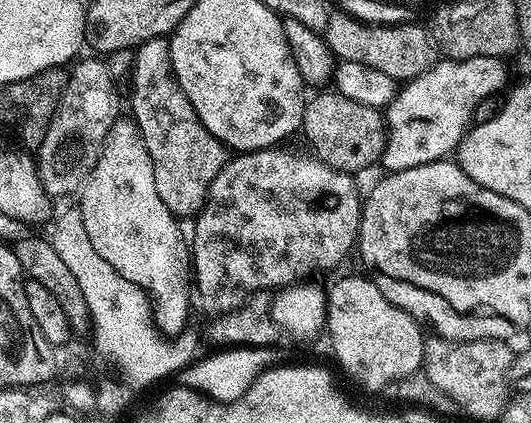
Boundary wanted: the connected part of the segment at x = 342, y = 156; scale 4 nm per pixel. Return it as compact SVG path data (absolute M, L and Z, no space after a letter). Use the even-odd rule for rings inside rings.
M319 92L315 99L308 101L303 107L303 125L301 127L301 134L307 137L307 142L312 146L314 157L319 161L324 162L326 166L332 166L335 170L342 170L344 172L356 172L355 170L363 170L366 166L371 166L380 161L383 156L383 150L387 146L387 119L384 111L378 106L370 106L369 104L357 104L357 100L349 100L349 96L341 96L338 92L330 92L331 94L323 94L327 92Z

